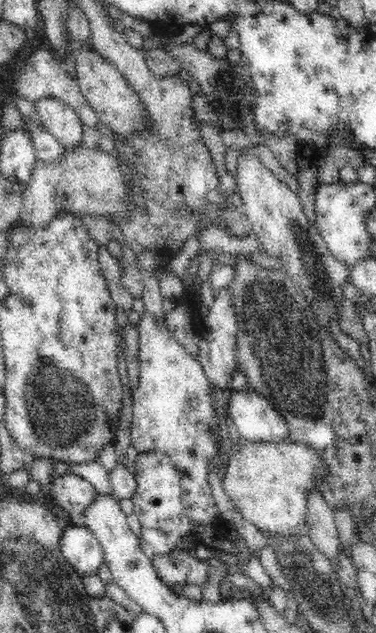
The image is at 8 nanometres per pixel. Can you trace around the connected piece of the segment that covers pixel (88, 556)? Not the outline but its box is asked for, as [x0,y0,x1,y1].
[61,524,105,576]

